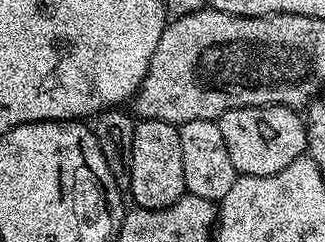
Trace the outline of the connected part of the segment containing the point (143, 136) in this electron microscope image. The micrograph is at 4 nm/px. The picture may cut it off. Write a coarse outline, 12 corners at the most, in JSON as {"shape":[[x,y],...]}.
{"shape":[[138,121],[132,205],[162,210],[186,192],[178,127]]}

